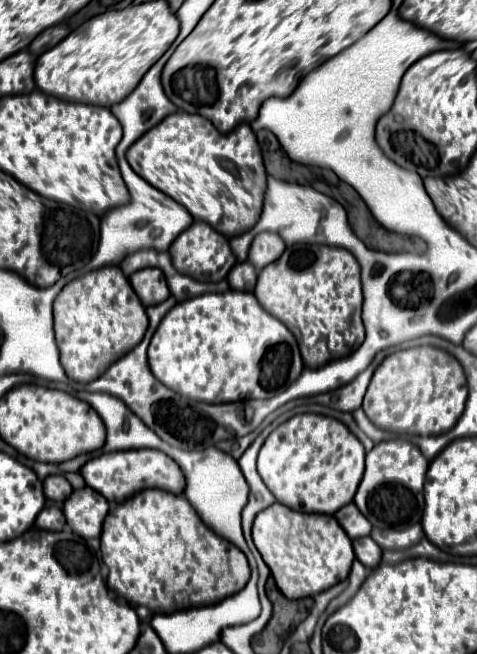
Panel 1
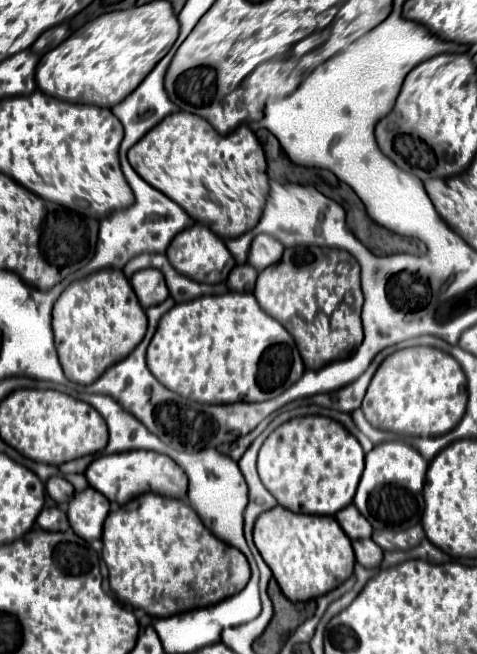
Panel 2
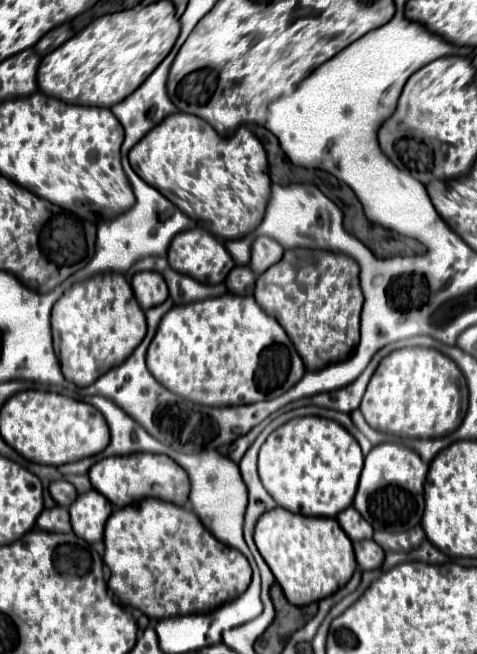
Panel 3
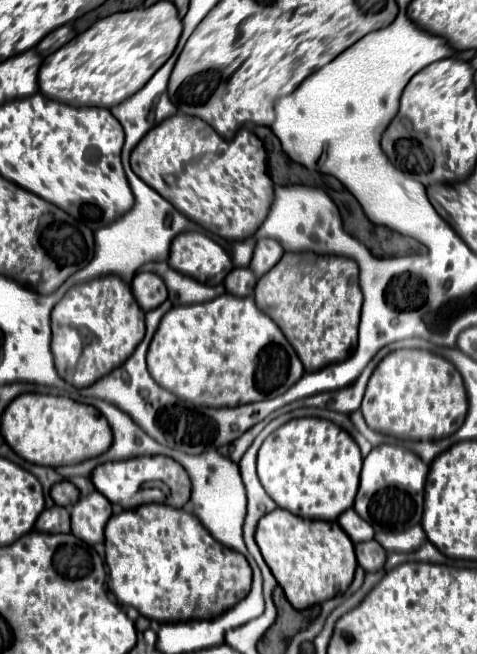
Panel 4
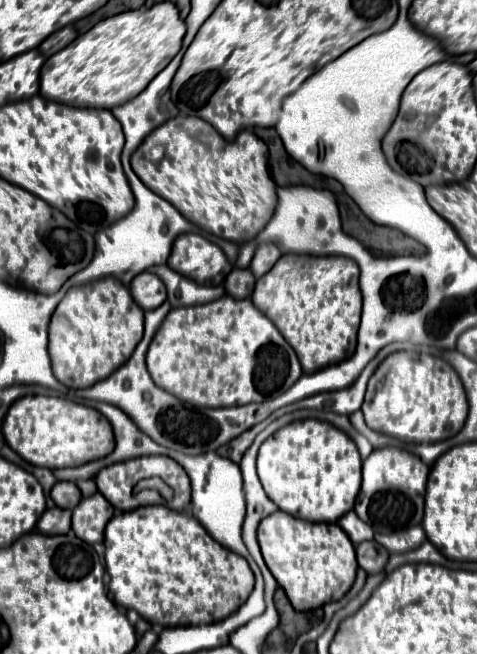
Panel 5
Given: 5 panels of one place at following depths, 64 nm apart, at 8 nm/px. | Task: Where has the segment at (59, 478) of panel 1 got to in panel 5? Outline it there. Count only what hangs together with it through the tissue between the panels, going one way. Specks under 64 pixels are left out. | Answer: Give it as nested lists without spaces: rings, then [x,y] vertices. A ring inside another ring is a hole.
[[[56,482],[50,496],[56,502],[56,506],[66,508],[66,510],[72,510],[74,504],[78,504],[82,498],[82,494],[74,482]]]

